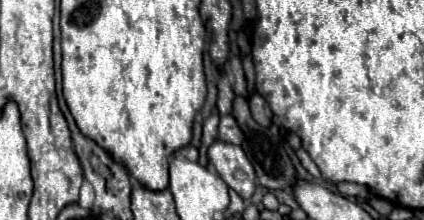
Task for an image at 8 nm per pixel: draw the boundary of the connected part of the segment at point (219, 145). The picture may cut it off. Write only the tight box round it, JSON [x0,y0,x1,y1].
[208,140,254,198]

